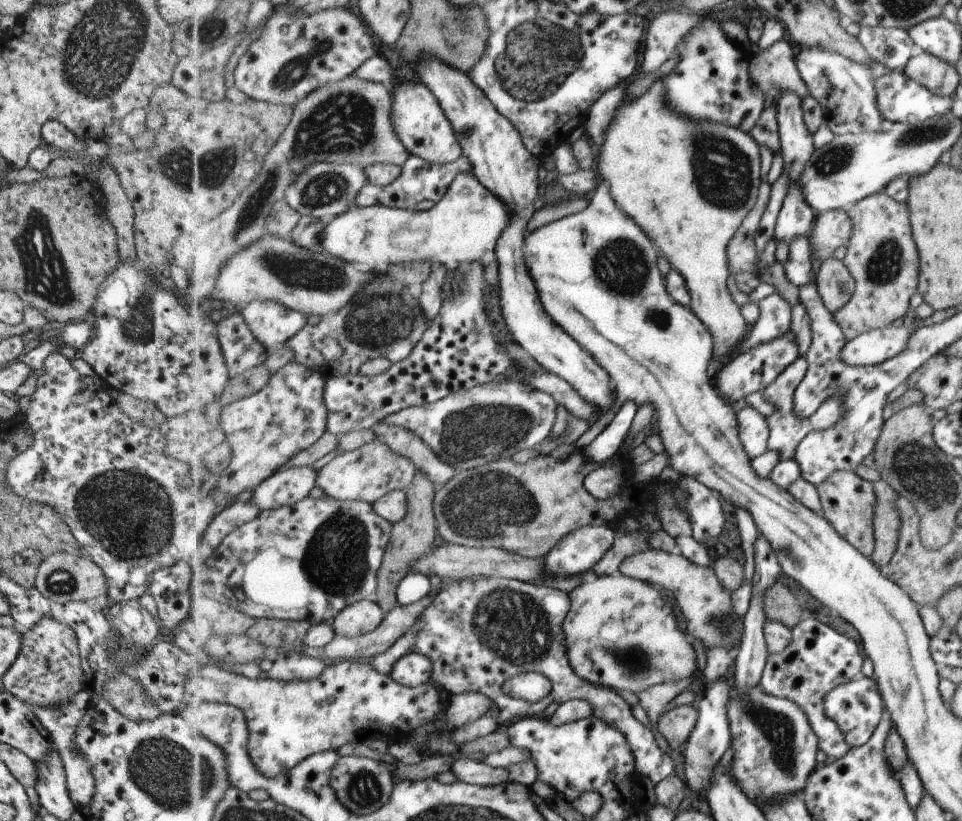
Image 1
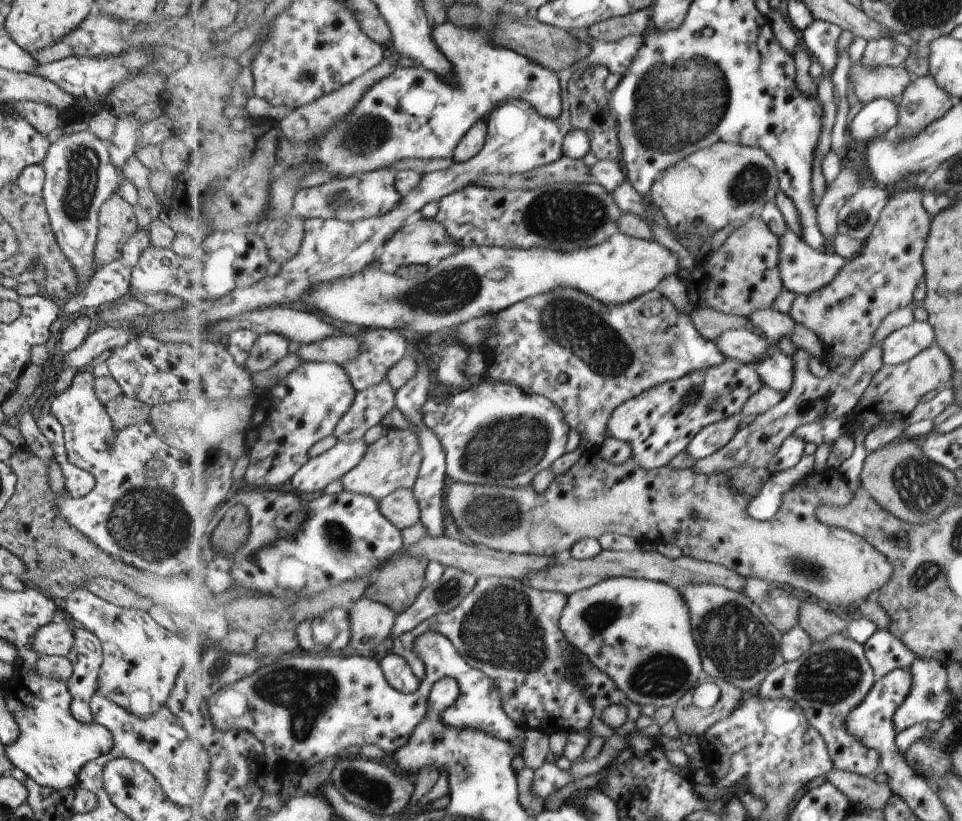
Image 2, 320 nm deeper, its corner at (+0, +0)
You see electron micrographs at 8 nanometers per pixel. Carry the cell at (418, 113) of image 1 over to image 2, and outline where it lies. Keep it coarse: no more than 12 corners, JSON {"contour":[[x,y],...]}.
{"contour":[[434,27],[452,83],[399,67],[281,170],[352,177],[454,156],[509,99],[563,112],[556,71],[483,27]]}

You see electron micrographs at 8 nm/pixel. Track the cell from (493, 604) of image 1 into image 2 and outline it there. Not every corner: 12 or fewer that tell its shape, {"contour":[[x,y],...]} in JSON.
{"contour":[[501,577],[395,638],[450,638],[521,730],[587,732],[568,596]]}

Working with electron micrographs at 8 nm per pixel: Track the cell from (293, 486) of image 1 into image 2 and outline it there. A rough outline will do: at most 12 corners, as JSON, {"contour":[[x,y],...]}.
{"contour":[[338,441],[288,487],[321,492],[366,456],[369,444]]}

